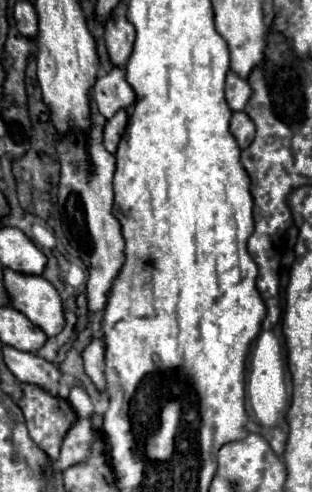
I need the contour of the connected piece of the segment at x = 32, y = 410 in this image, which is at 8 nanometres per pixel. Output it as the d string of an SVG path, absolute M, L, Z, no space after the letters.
M21 384L21 390L23 390L23 396L17 402L17 406L23 410L23 416L25 416L25 422L27 422L27 428L29 428L29 436L55 462L59 452L61 452L61 440L65 438L69 428L77 422L77 414L73 410L73 406L69 404L69 400L51 396L49 392L45 392L39 386Z

